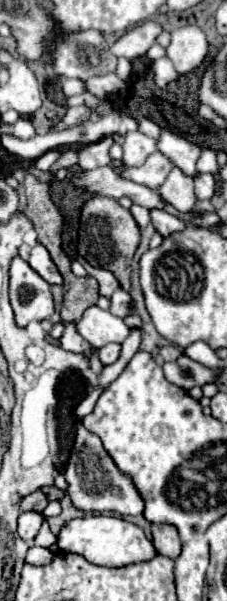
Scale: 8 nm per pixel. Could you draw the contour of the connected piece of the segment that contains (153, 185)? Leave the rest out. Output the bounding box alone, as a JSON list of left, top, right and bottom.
[122,151,174,189]

